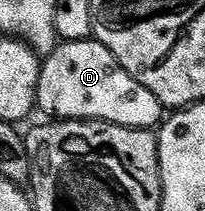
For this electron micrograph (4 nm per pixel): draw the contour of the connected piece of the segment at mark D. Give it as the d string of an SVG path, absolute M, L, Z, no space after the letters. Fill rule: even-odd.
M93 37L85 39L67 39L65 41L55 42L51 51L45 52L38 68L38 84L34 101L37 110L43 111L43 116L57 117L60 119L99 119L105 123L115 123L125 127L144 127L154 129L159 126L160 120L164 115L162 102L136 77L132 77L118 64L116 57L112 57L110 50L103 43L98 42Z

